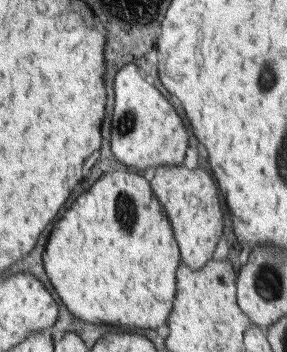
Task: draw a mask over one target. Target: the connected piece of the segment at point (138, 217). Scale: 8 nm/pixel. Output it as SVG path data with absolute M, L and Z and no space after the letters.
M105 172L87 192L83 192L53 228L53 238L43 252L43 266L51 286L65 306L81 320L93 324L115 324L121 328L152 328L168 324L175 297L175 270L179 264L179 244L165 206L153 193L152 183L143 173Z

